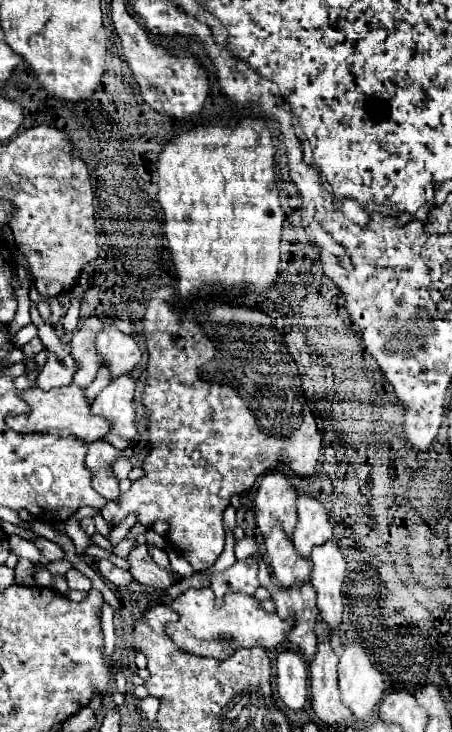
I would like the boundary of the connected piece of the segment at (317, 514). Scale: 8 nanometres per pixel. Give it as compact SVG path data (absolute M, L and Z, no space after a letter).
M313 496L297 498L297 526L293 532L293 544L301 556L309 556L313 546L331 538L333 526L329 522L327 508Z

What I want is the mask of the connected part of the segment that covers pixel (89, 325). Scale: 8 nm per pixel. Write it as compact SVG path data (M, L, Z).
M91 314L83 320L71 340L71 354L75 356L75 360L79 360L79 372L75 374L73 382L81 388L87 388L101 368L101 356L95 348L95 336L99 334L99 328L103 328L99 316Z

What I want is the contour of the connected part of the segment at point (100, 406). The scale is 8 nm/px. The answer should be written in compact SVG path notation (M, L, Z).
M115 378L93 402L93 412L111 420L111 432L133 438L137 434L137 412L135 412L135 378Z

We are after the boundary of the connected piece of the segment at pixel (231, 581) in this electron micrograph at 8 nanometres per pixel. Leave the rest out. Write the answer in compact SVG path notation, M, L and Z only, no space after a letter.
M249 556L245 560L237 560L231 568L223 572L209 572L209 586L221 598L227 592L247 592L255 594L259 588L257 580L257 558Z

